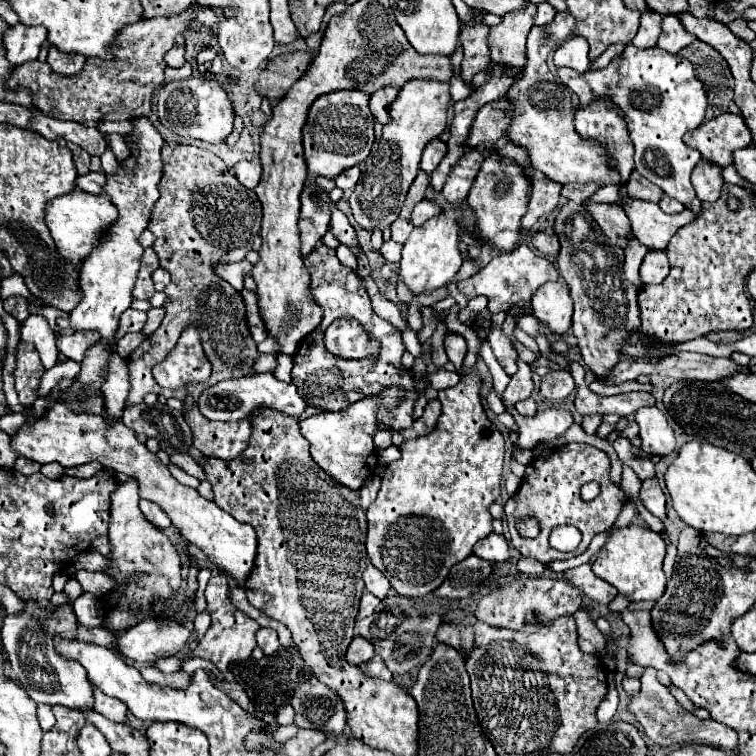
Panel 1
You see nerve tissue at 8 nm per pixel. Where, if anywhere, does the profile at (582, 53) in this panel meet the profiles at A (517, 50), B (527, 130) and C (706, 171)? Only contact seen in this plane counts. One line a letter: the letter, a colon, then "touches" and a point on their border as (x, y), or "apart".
A: apart
B: touches (564, 41)
C: apart

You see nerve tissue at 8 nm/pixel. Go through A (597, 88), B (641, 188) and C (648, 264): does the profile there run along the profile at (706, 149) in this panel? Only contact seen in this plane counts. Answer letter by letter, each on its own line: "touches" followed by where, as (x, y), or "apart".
A: touches (691, 146)
B: apart
C: apart

